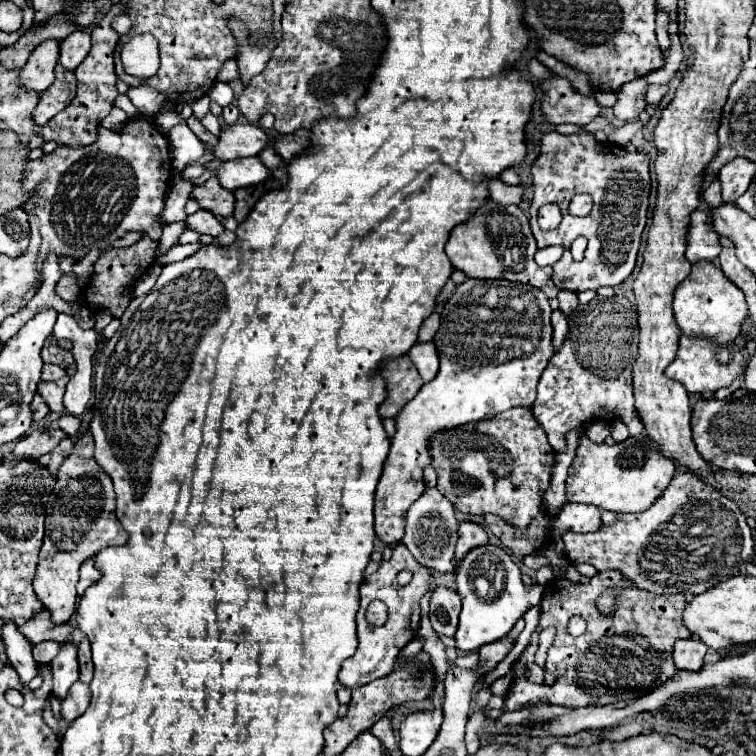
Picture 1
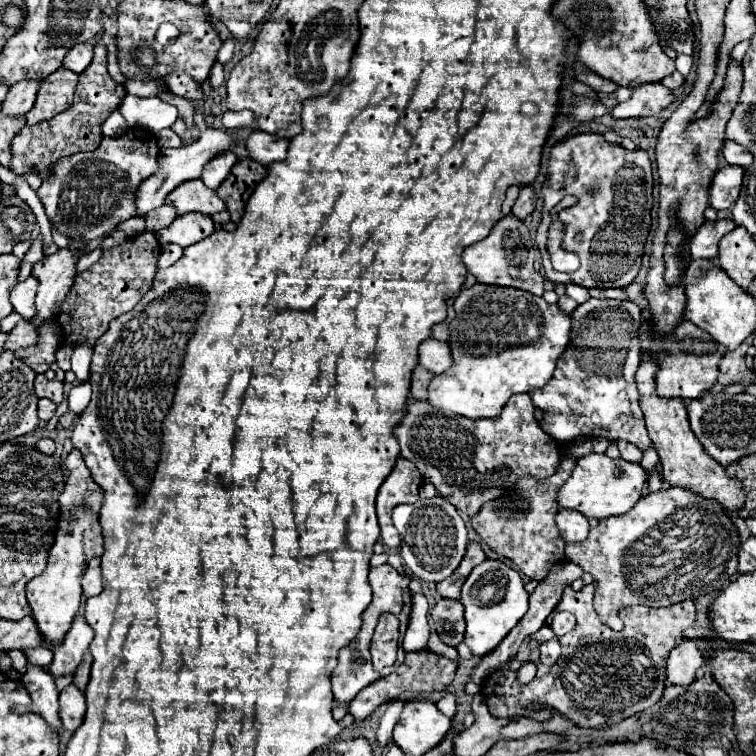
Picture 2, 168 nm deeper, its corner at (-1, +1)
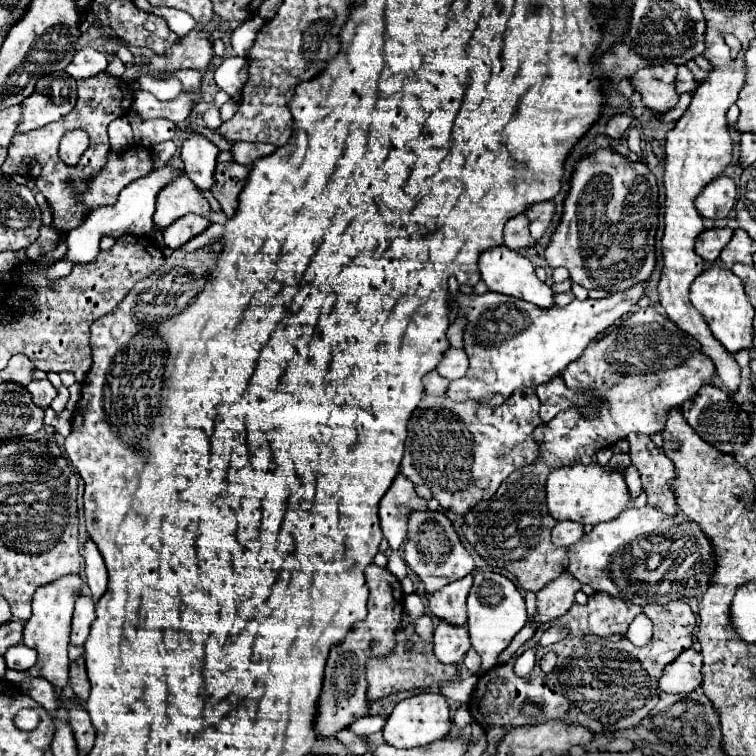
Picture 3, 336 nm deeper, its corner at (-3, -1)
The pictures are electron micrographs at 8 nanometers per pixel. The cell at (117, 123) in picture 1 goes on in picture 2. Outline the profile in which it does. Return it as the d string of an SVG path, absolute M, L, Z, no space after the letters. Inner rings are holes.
M118 109L104 121L104 135L110 135L110 137L118 137L122 135L124 131L128 129L126 125L126 119L118 113Z

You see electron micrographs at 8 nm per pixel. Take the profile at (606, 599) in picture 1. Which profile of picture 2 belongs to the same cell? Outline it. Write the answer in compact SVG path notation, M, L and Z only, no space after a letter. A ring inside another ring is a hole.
M668 487L644 495L632 513L602 519L590 529L586 541L566 545L566 557L594 577L594 609L606 625L620 631L618 613L624 607L668 607L724 589L738 573L738 549L738 529L718 501L684 487ZM684 555L692 555L692 563L682 563L666 571L668 575L646 579L646 571L656 573L656 557L674 561Z

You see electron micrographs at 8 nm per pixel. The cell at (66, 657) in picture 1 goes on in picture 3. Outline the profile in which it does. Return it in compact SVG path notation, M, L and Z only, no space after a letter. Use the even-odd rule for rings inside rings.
M80 595L76 599L74 619L72 619L72 645L82 647L90 635L90 627L96 619L96 603L88 595Z

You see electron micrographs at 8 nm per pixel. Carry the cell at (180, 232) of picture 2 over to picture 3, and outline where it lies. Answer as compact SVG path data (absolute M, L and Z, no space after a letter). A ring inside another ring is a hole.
M184 215L176 223L172 223L170 227L166 227L162 231L164 245L168 249L178 249L186 241L190 241L194 235L202 233L204 227L208 227L208 225L210 225L210 221L206 217L200 217L200 215Z

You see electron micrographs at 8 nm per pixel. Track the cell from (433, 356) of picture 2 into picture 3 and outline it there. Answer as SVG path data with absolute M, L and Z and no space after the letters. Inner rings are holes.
M452 347L450 351L446 351L446 355L440 361L440 365L436 367L436 371L450 381L464 377L466 371L468 371L468 357L466 357L464 349L454 349Z

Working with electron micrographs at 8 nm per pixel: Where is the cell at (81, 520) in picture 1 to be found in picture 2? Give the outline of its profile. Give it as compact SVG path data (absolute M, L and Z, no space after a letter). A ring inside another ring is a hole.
M72 449L66 455L66 487L58 497L60 515L58 515L58 529L54 535L54 545L48 553L48 565L42 575L34 577L28 583L28 603L32 607L32 615L38 623L38 629L42 631L42 637L46 637L46 643L56 645L62 641L66 631L70 629L70 623L74 621L80 601L82 601L82 575L86 571L86 565L92 557L100 557L104 551L104 535L100 525L100 505L104 497L104 489L92 479L88 467L84 465L84 457L78 449Z

